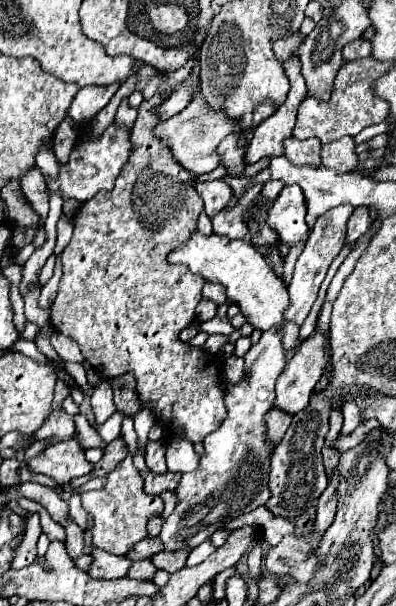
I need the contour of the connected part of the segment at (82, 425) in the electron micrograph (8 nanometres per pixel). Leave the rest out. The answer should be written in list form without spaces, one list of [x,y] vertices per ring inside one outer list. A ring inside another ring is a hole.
[[[81,413],[73,415],[73,421],[75,421],[75,431],[77,431],[77,441],[83,447],[101,447],[103,449],[103,441],[99,439],[99,433],[87,423],[87,419]]]

